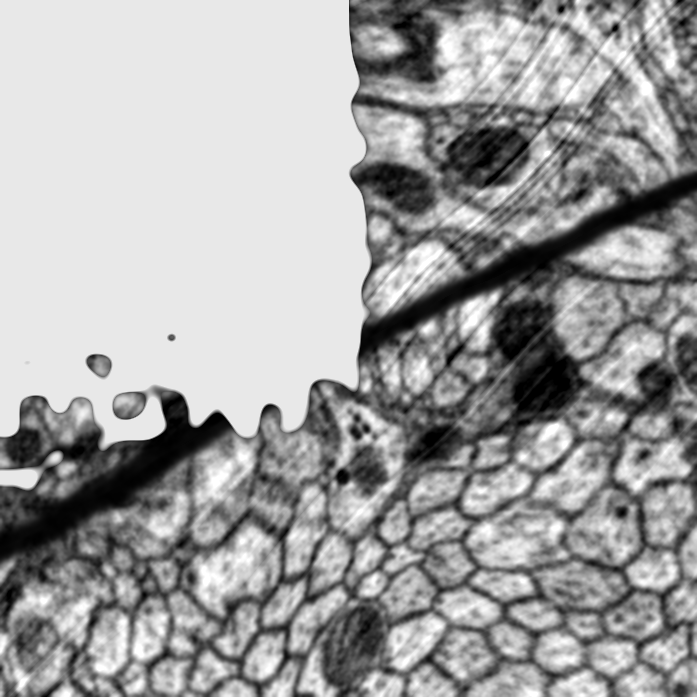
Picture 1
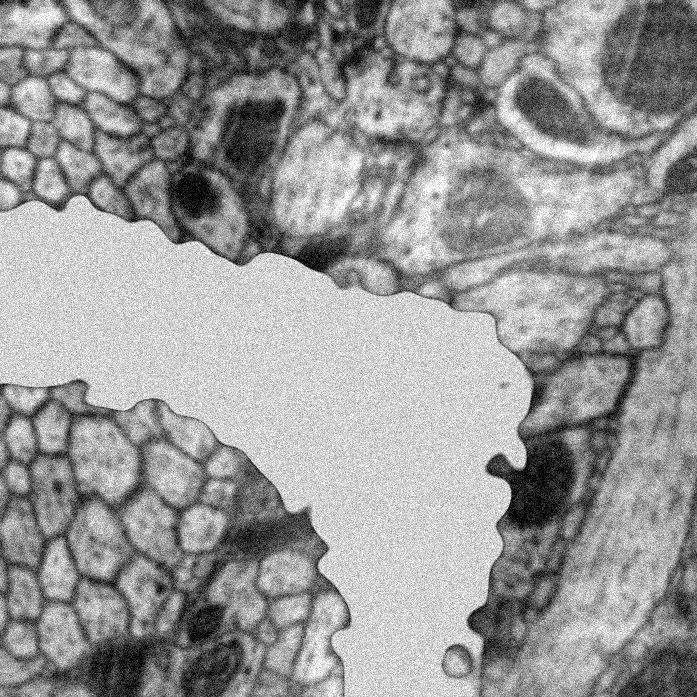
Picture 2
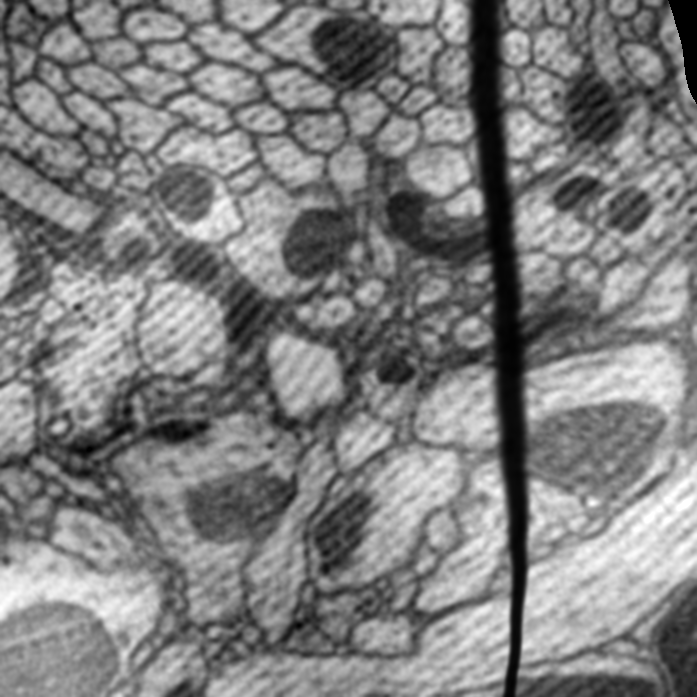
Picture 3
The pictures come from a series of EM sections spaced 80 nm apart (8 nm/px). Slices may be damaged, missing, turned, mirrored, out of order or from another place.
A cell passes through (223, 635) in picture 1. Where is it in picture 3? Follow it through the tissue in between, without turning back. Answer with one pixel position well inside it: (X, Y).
(212, 118)

